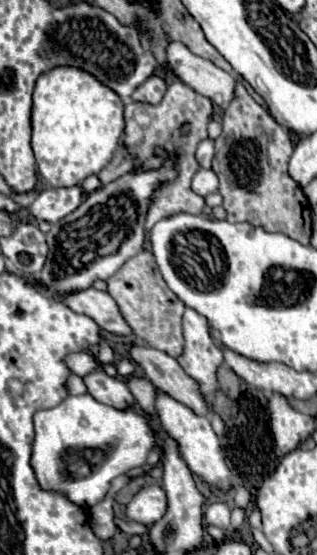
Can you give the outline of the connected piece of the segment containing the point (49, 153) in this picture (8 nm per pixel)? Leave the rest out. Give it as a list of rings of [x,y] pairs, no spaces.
[[[60,66],[54,68],[46,74],[42,74],[36,80],[36,88],[32,94],[32,136],[30,136],[30,146],[36,158],[36,166],[40,176],[50,184],[50,186],[76,186],[84,178],[98,174],[112,158],[116,152],[122,132],[124,132],[124,104],[116,92],[100,84],[92,74],[78,70],[78,68],[68,68]]]

